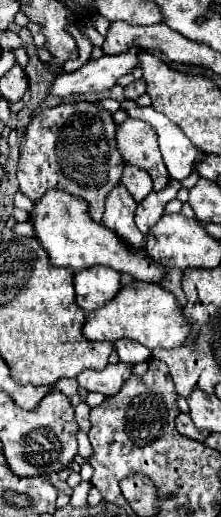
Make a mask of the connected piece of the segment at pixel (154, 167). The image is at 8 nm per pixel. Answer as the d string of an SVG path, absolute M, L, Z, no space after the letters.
M125 119L117 127L117 149L125 163L145 169L153 179L153 191L169 185L169 173L161 159L155 129L139 119Z

